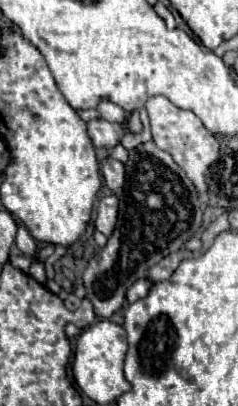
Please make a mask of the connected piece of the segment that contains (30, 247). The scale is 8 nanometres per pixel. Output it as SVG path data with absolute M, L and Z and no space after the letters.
M20 224L18 226L18 234L16 234L16 246L22 254L28 254L28 256L34 256L36 254L36 242L32 240L32 236L28 234L28 230Z

